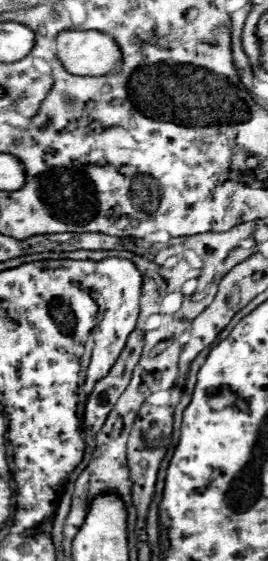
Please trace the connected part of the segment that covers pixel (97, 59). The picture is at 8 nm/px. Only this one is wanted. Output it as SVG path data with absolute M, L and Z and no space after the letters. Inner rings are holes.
M64 31L56 39L56 55L74 75L100 77L122 65L120 45L100 31Z

